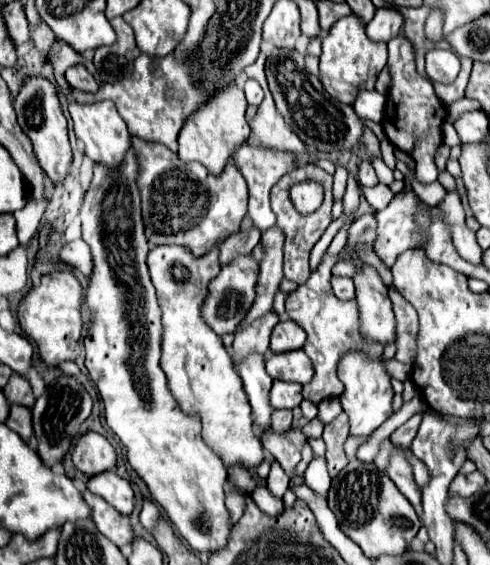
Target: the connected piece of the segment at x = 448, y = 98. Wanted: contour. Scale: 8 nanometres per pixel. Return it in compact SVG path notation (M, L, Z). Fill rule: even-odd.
M460 57L460 61L462 61L462 69L460 69L460 73L458 73L458 77L456 77L454 83L442 85L442 83L432 81L438 99L440 99L442 105L446 105L446 107L452 105L454 101L462 99L462 97L464 97L464 89L466 89L466 85L468 85L468 77L470 77L470 71L472 71L472 59L470 59L470 57Z

